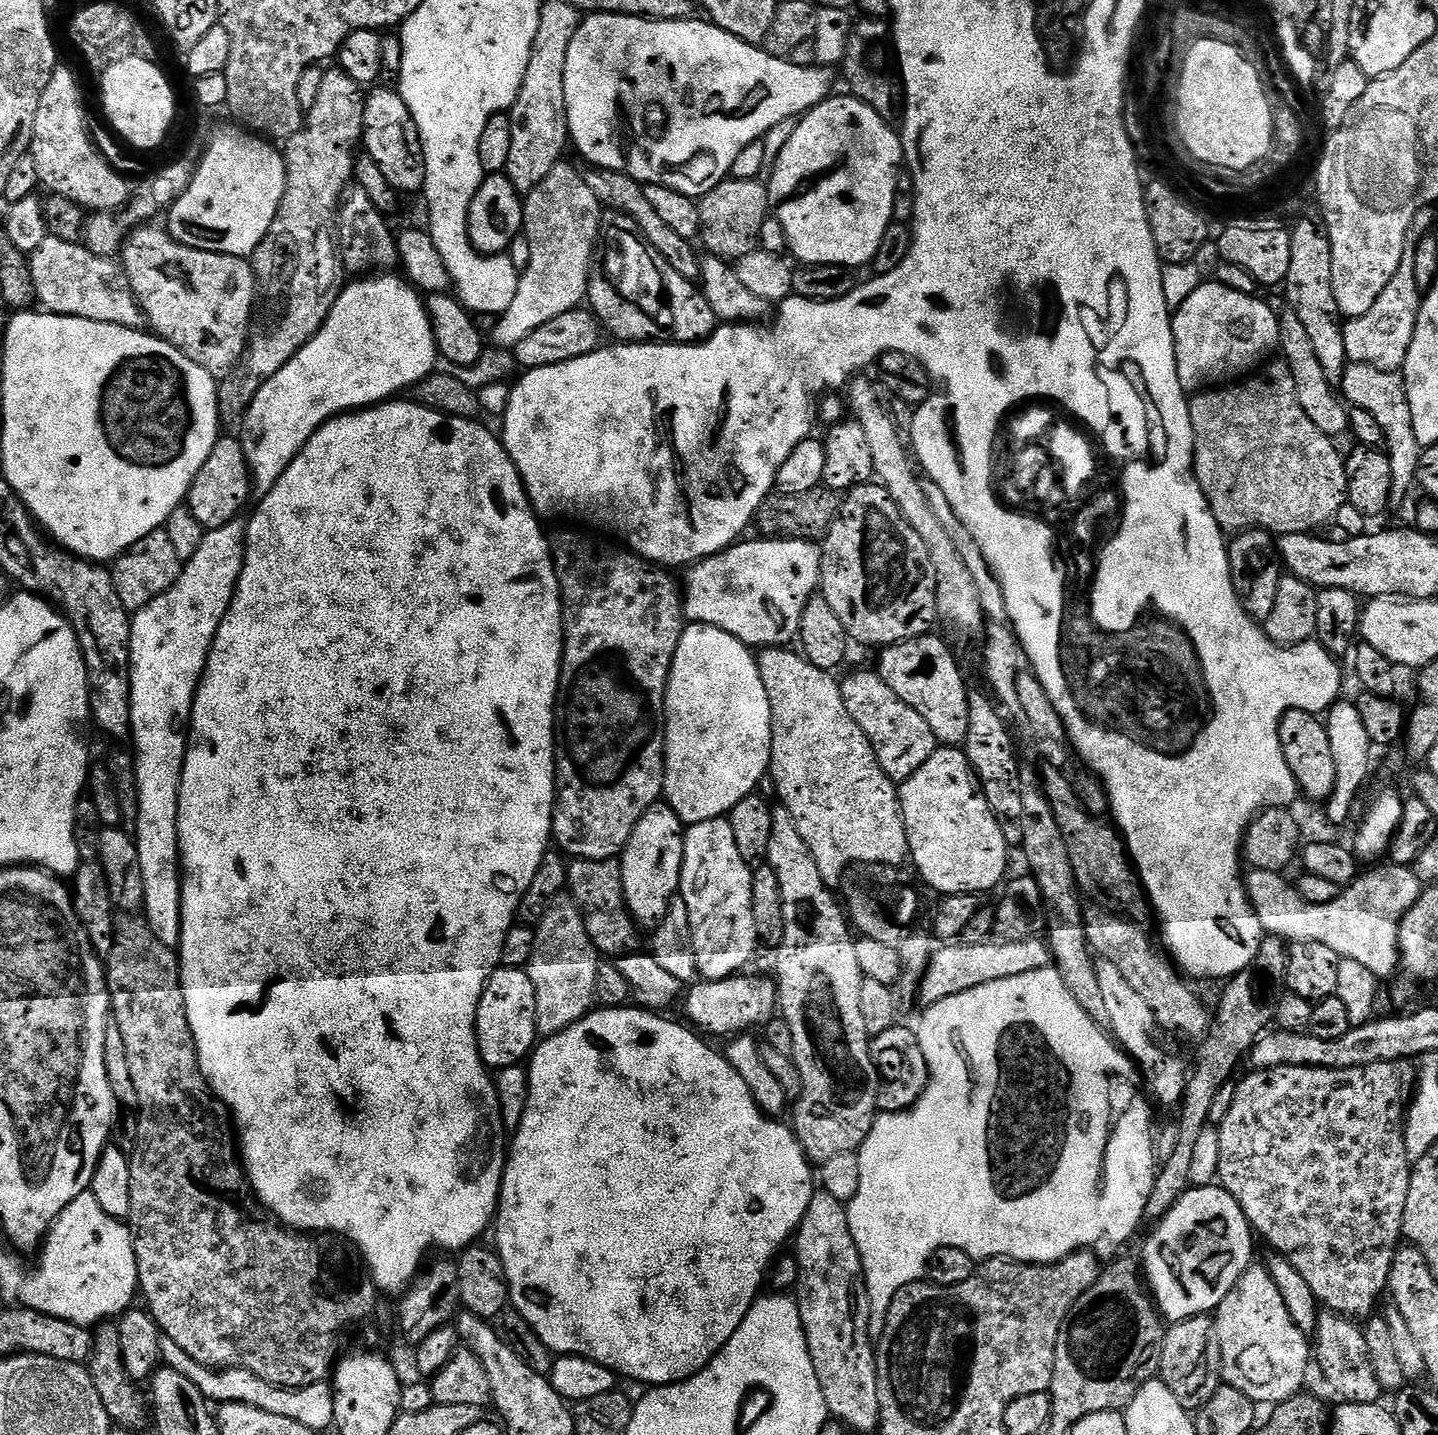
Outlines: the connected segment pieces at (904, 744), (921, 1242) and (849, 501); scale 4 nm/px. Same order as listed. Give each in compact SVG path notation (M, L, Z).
M875 671L850 673L840 680L840 689L850 718L854 718L862 734L866 734L882 770L892 781L908 780L936 753L938 741L934 730L926 726L926 718L922 718L914 706L906 706Z
M1049 966L1042 970L1034 970L1028 974L1018 974L1014 978L1002 978L998 982L986 982L974 990L966 990L966 994L954 994L954 998L942 998L942 1002L927 1005L923 1011L924 1017L920 1020L918 1035L922 1046L922 1054L926 1054L928 1059L930 1073L928 1085L924 1093L918 1098L918 1102L913 1104L911 1108L907 1108L905 1112L880 1112L877 1115L876 1120L872 1123L870 1134L864 1140L862 1147L858 1149L860 1158L858 1194L854 1194L854 1198L846 1206L848 1209L848 1221L850 1222L850 1234L854 1234L854 1242L858 1246L858 1254L862 1258L864 1285L868 1291L868 1301L870 1302L868 1334L873 1338L878 1338L886 1330L886 1314L890 1314L890 1302L894 1302L894 1294L898 1294L898 1290L902 1290L908 1284L917 1283L927 1273L930 1258L940 1248L954 1246L958 1250L966 1250L966 1254L970 1254L973 1260L977 1262L993 1258L1007 1258L1019 1260L1025 1264L1053 1264L1054 1261L1066 1258L1072 1252L1081 1250L1091 1250L1100 1258L1105 1258L1104 1256L1108 1256L1107 1258L1115 1257L1121 1251L1119 1248L1139 1230L1140 1220L1145 1219L1146 1202L1150 1198L1150 1190L1154 1186L1158 1171L1158 1163L1153 1148L1154 1127L1152 1128L1152 1116L1148 1113L1149 1101L1142 1091L1142 1076L1137 1065L1120 1044L1101 1025L1095 1024L1090 1018L1090 1014L1086 1014L1086 1010L1082 1010L1082 1006L1078 1006L1078 1002L1074 1002L1070 990L1066 990L1066 986L1055 967Z
M860 484L843 497L836 521L822 541L819 591L830 602L830 610L838 614L849 641L873 644L879 650L933 631L932 623L938 617L930 550L883 484Z

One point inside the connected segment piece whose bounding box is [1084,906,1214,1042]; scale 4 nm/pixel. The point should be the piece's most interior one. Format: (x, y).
(1154, 976)

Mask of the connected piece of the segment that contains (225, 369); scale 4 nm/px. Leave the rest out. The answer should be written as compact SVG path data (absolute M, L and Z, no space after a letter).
M154 227L137 228L124 243L122 267L128 284L155 335L182 350L190 362L198 362L198 366L213 378L223 378L239 364L248 347L250 317L254 312L253 305L248 305L248 295L254 292L254 276L249 261L243 256L227 256L179 244L163 227Z

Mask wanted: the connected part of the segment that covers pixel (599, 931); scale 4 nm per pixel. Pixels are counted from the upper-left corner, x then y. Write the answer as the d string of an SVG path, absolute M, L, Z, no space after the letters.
M573 859L568 866L567 891L571 899L580 907L584 916L586 934L594 942L597 952L608 958L627 956L641 947L641 929L638 927L624 901L622 890L622 870L619 859L578 860Z

